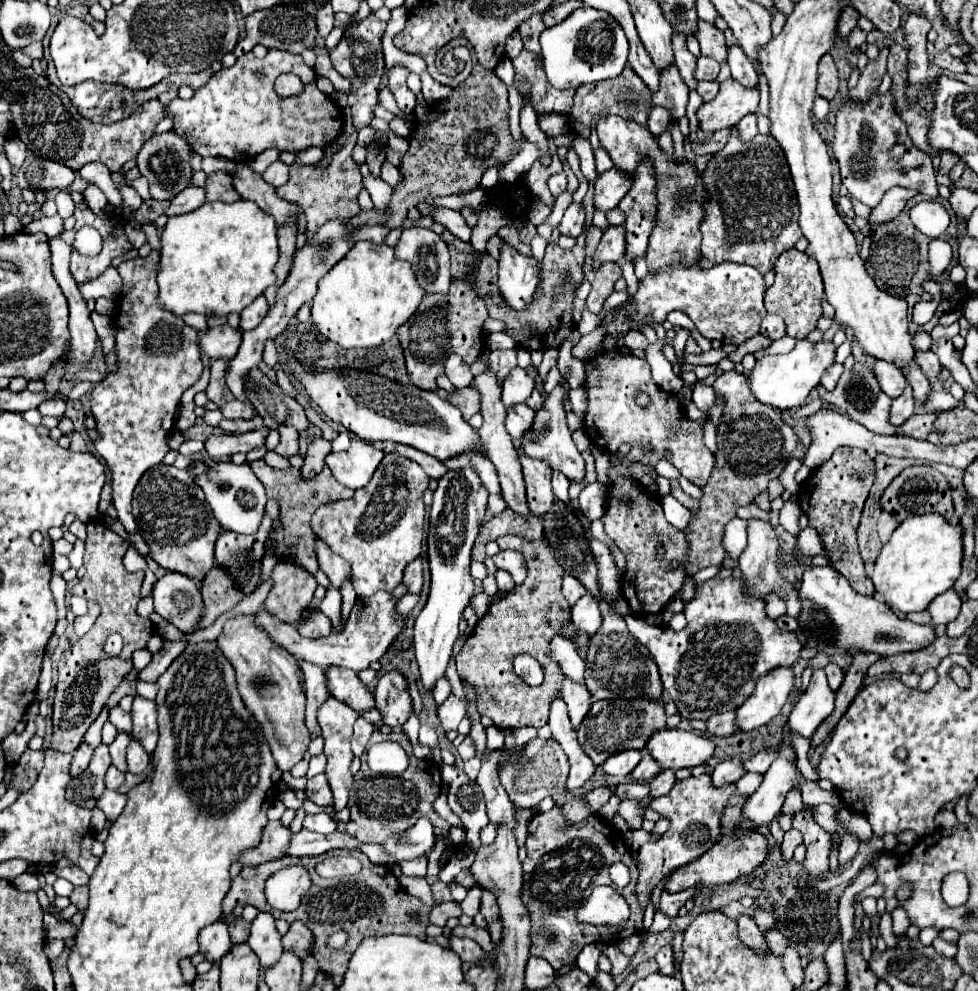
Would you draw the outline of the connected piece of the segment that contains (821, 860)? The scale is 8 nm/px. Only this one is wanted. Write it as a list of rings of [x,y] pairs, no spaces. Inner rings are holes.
[[[806,806],[802,812],[794,816],[792,822],[794,828],[798,828],[804,836],[804,846],[808,848],[804,866],[812,878],[824,876],[828,872],[828,854],[830,854],[830,832],[826,832],[822,826],[814,822],[812,808]]]

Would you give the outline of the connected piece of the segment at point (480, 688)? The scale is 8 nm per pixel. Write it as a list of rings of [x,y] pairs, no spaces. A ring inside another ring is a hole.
[[[504,536],[498,540],[500,546],[518,550],[526,556],[528,578],[504,600],[490,604],[484,618],[478,620],[472,636],[468,636],[464,648],[456,656],[458,674],[476,690],[480,716],[490,716],[500,730],[534,726],[540,728],[548,722],[550,702],[560,696],[564,672],[560,664],[548,658],[548,646],[552,636],[560,636],[562,628],[572,620],[570,606],[562,596],[562,566],[552,558],[552,550],[546,542],[526,540],[520,536]],[[518,654],[534,656],[544,670],[544,682],[540,686],[528,686],[512,668],[512,660]]]

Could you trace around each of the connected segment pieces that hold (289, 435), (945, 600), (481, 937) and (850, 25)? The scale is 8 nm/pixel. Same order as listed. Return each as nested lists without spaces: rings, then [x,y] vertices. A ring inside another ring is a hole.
[[[280,426],[278,434],[280,434],[280,444],[278,444],[276,452],[284,458],[294,456],[298,452],[298,430],[292,426]]]
[[[948,590],[938,598],[934,598],[926,610],[932,616],[932,624],[948,624],[960,612],[960,604],[962,604],[962,598],[954,590]]]
[[[474,924],[470,926],[456,926],[451,934],[472,938],[472,940],[478,942],[478,944],[482,946],[482,950],[486,950],[486,952],[490,952],[490,950],[494,948],[494,944],[492,944],[492,940],[490,940],[490,934],[488,934],[487,928],[478,927]]]
[[[848,6],[848,8],[842,12],[842,16],[840,16],[840,22],[838,22],[838,36],[840,36],[840,38],[846,38],[846,36],[856,28],[858,18],[860,18],[860,14],[858,14],[852,6]]]

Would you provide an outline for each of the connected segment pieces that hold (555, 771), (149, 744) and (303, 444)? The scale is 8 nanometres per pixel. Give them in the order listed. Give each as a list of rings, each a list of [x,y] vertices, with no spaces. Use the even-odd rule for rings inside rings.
[[[546,740],[542,744],[530,742],[530,754],[528,754],[528,746],[526,746],[524,756],[520,760],[508,764],[500,772],[500,782],[502,782],[502,786],[506,788],[510,800],[516,806],[534,808],[546,796],[550,796],[554,800],[554,804],[562,806],[562,814],[570,822],[584,822],[584,820],[588,820],[592,816],[598,816],[598,812],[594,812],[588,806],[588,802],[584,802],[580,796],[566,790],[566,778],[568,778],[568,758],[564,758],[564,752],[552,740]]]
[[[134,696],[132,704],[132,720],[134,720],[134,730],[132,736],[148,750],[154,752],[156,742],[158,742],[158,722],[156,722],[156,702],[146,700],[142,696]]]
[[[308,426],[302,434],[300,434],[300,454],[304,456],[306,454],[306,448],[308,448],[308,444],[312,442],[312,440],[316,440],[316,438],[320,438],[322,436],[322,430],[318,428],[318,426]]]

